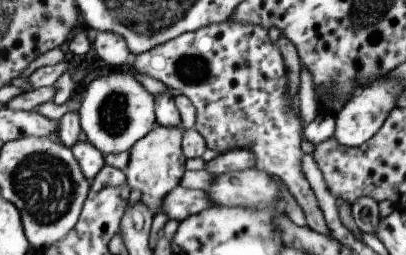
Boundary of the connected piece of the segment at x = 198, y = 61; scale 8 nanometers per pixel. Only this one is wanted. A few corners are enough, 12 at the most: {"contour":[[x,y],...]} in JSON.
{"contour":[[229,18],[136,54],[219,154],[252,152],[331,238],[267,30]]}

